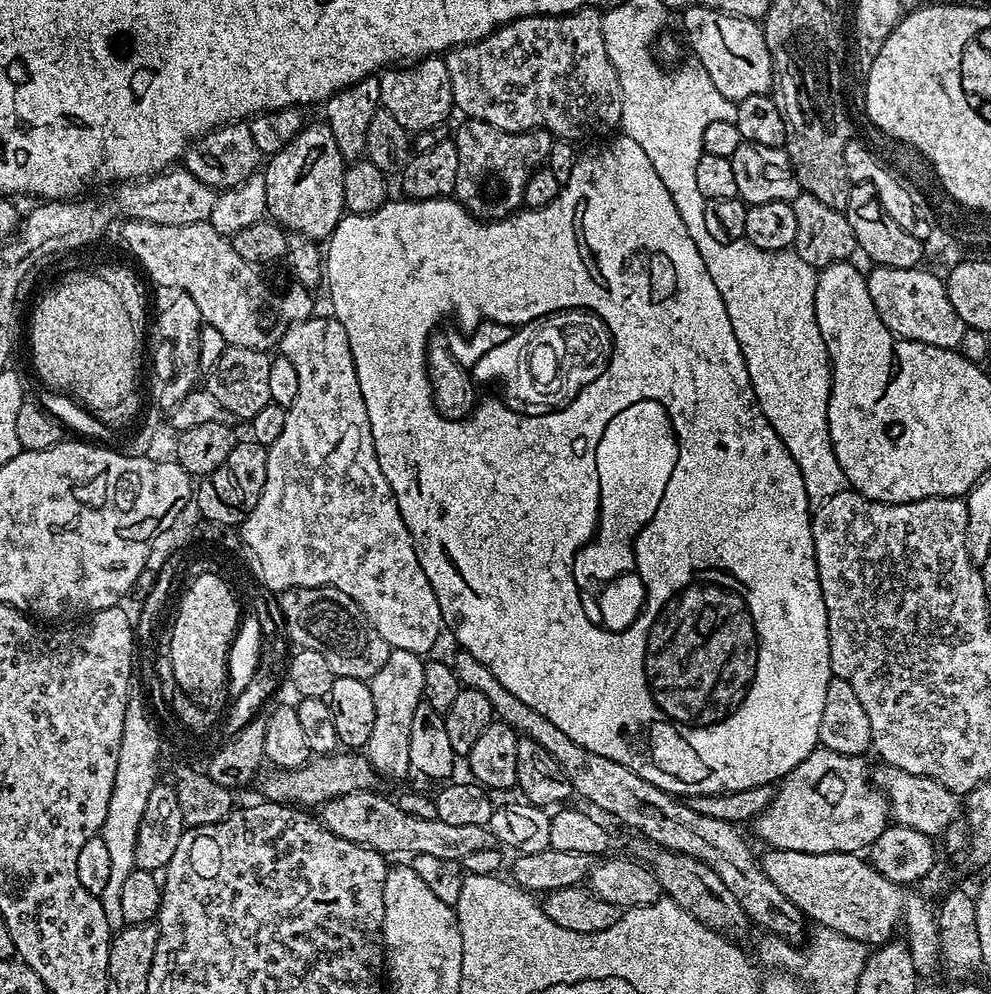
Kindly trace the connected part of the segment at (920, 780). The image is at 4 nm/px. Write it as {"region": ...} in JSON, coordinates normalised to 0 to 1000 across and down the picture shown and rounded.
{"region":[[[889,768],[888,773],[881,772],[878,784],[896,803],[896,820],[903,828],[912,833],[926,835],[937,843],[948,842],[970,820],[971,805],[966,798],[951,791],[942,783],[918,779],[906,775],[898,769]]]}

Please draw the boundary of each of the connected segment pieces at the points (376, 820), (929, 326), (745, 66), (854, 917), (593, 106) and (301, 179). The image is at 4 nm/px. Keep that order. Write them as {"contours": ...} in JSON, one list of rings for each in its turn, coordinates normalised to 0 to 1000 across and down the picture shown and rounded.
{"contours":[[[[379,795],[358,797],[330,805],[322,814],[322,824],[341,843],[363,849],[367,853],[376,853],[378,857],[412,857],[413,862],[422,859],[434,859],[441,863],[463,865],[465,867],[482,855],[494,855],[502,852],[498,839],[491,831],[454,831],[445,825],[418,823],[410,815],[402,815],[399,804],[391,805],[382,801]]],[[[887,268],[877,271],[874,277],[882,312],[886,312],[886,320],[890,320],[900,337],[907,338],[909,342],[921,342],[948,350],[968,351],[974,328],[963,313],[963,308],[959,308],[959,300],[950,279],[935,274],[932,268],[914,272]]],[[[695,6],[689,9],[690,28],[698,47],[701,63],[712,70],[716,82],[725,87],[725,95],[749,102],[761,95],[775,95],[781,89],[779,55],[773,46],[770,27],[764,21],[733,16],[719,8]]],[[[788,853],[782,855],[772,856],[772,861],[769,861],[769,872],[773,883],[777,883],[777,887],[781,887],[781,891],[785,891],[785,895],[789,895],[789,899],[793,899],[793,903],[797,903],[797,907],[801,907],[801,911],[805,911],[805,915],[810,918],[812,923],[816,927],[820,926],[820,931],[826,932],[828,934],[837,934],[842,936],[847,940],[847,942],[853,942],[859,946],[865,946],[866,949],[873,952],[887,952],[890,950],[895,950],[897,946],[901,945],[902,939],[900,938],[904,934],[904,929],[908,925],[912,925],[912,938],[911,941],[914,943],[914,949],[916,955],[918,956],[918,964],[922,964],[922,972],[924,973],[925,979],[929,983],[936,982],[940,977],[943,976],[945,970],[950,969],[949,964],[949,941],[947,940],[947,932],[945,931],[945,920],[941,910],[936,910],[934,906],[928,901],[923,901],[920,898],[921,894],[919,892],[913,891],[911,889],[903,889],[898,887],[898,883],[890,883],[890,879],[886,879],[886,875],[882,875],[882,871],[876,868],[875,864],[871,860],[862,857],[839,857],[838,859],[813,859],[812,857],[806,857],[805,855],[789,855]]],[[[584,8],[581,12],[573,12],[569,16],[528,16],[519,22],[501,28],[490,38],[478,44],[465,44],[463,48],[451,53],[450,63],[454,70],[454,87],[456,103],[461,110],[469,114],[469,118],[485,121],[494,127],[503,127],[503,131],[512,133],[538,133],[540,129],[550,129],[558,137],[574,143],[593,141],[596,137],[613,138],[626,129],[628,119],[628,87],[624,82],[624,74],[616,62],[616,54],[612,54],[612,38],[607,38],[607,12],[603,8]]],[[[323,123],[323,125],[308,124],[307,130],[265,166],[264,176],[268,183],[270,217],[292,234],[307,237],[310,241],[330,242],[335,232],[341,227],[343,218],[349,213],[346,197],[348,170],[347,156],[345,151],[341,151],[341,143],[337,141],[333,127],[329,123]]]]}

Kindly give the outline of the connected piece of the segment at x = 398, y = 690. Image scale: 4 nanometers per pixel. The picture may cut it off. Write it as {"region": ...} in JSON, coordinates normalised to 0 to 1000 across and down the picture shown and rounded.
{"region":[[[414,654],[393,655],[390,666],[381,678],[373,685],[377,698],[377,734],[373,734],[373,742],[369,749],[371,766],[379,776],[380,782],[392,785],[404,785],[413,780],[414,767],[414,730],[418,723],[418,714],[428,703],[426,678],[428,664],[419,660]]]}

